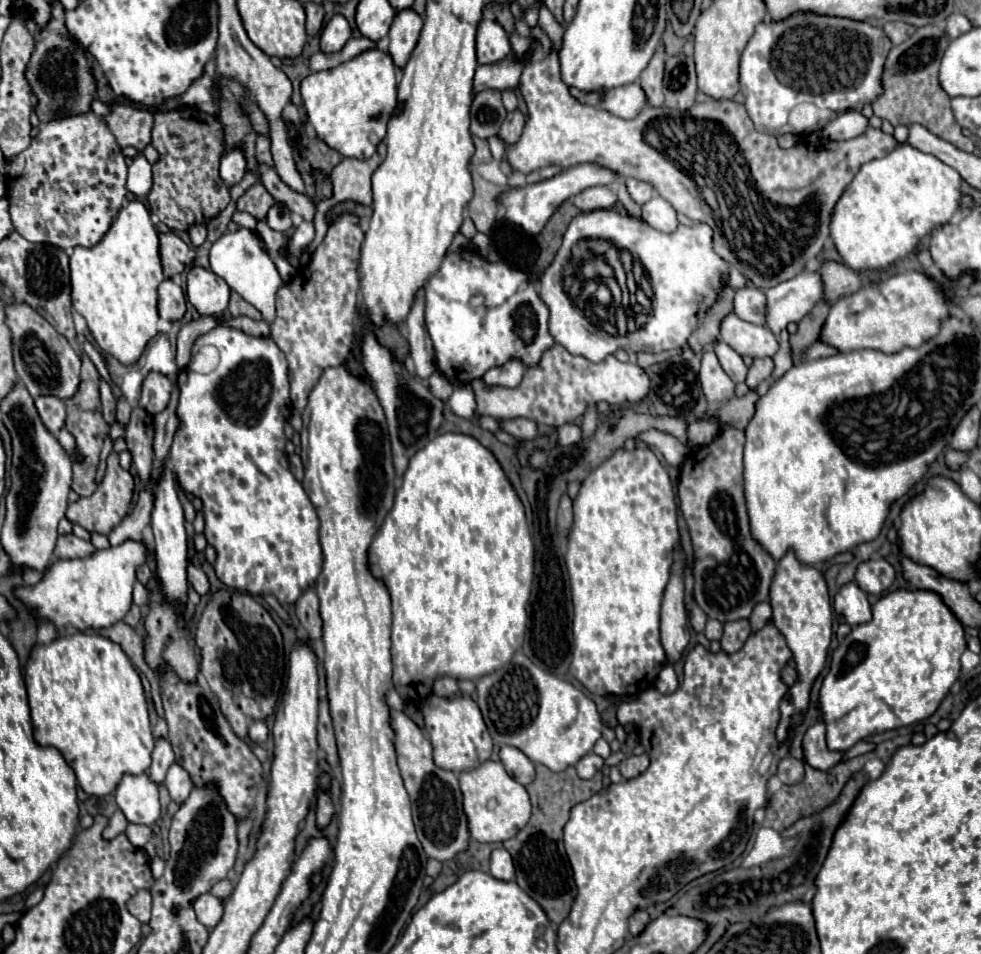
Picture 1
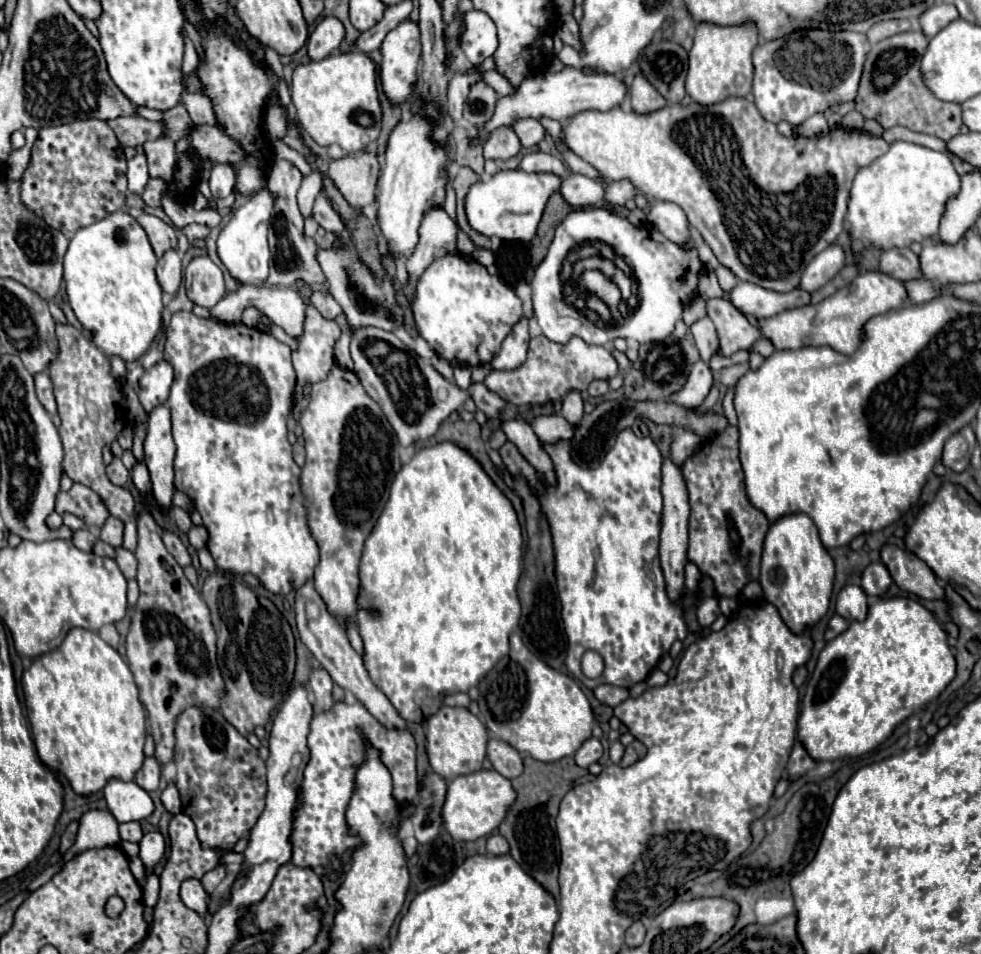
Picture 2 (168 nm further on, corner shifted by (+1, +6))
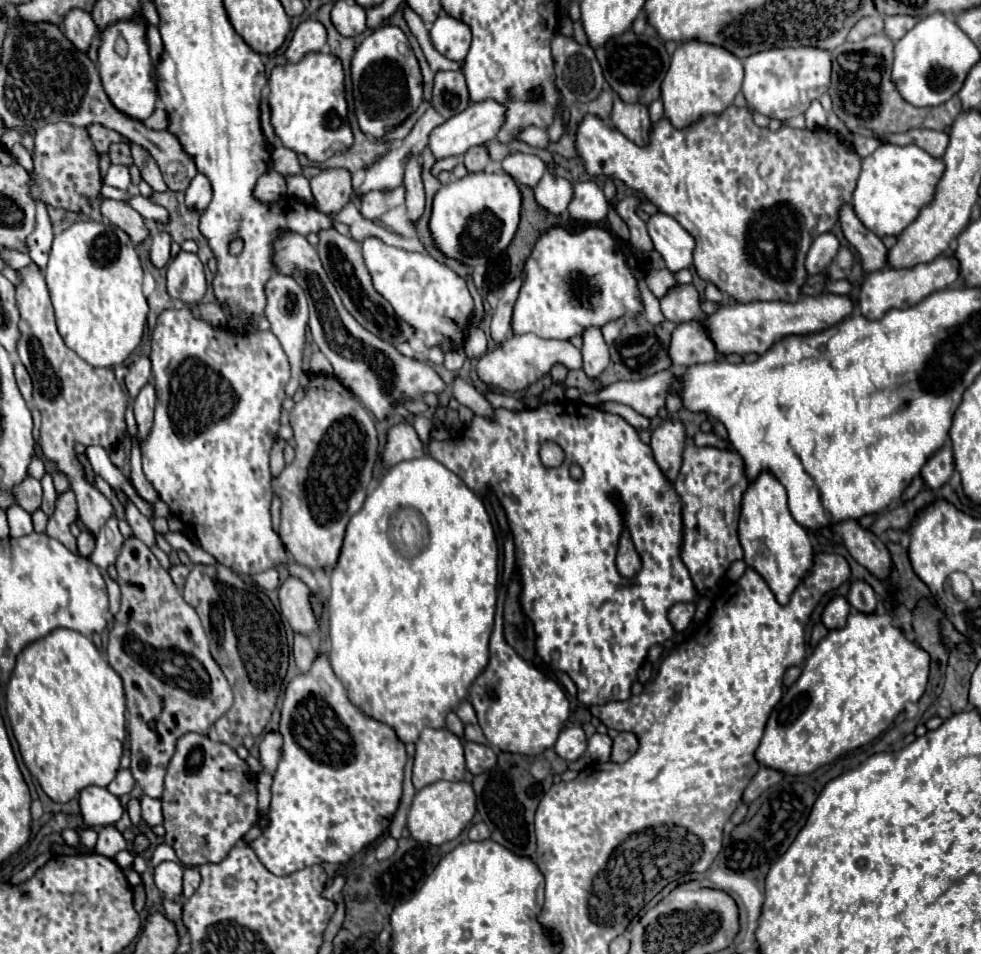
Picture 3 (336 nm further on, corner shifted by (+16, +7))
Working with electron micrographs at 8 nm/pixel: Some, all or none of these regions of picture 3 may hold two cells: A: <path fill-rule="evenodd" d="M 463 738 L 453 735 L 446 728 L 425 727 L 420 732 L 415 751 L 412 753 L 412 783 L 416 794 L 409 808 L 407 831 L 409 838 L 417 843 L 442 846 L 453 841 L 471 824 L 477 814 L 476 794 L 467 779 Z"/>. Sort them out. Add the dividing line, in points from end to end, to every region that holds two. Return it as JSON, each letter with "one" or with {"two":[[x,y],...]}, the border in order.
{"A":{"two":[[466,779],[456,781],[437,780],[417,790]]}}

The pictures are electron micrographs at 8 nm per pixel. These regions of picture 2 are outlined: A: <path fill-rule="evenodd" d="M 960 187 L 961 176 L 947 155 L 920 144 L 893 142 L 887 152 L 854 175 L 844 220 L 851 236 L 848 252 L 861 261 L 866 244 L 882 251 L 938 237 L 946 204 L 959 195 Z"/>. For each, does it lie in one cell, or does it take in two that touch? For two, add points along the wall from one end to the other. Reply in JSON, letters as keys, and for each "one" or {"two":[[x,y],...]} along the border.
{"A":"one"}

